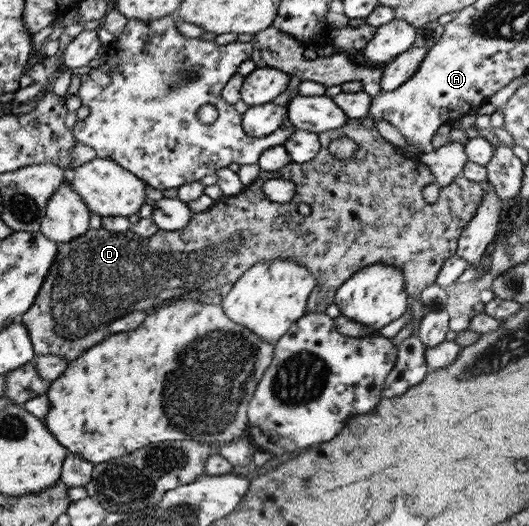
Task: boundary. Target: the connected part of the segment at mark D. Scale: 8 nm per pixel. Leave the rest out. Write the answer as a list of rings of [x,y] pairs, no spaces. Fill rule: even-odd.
[[[371,117],[348,118],[341,128],[326,130],[318,133],[319,145],[321,148],[319,152],[307,162],[299,164],[291,161],[283,168],[276,171],[261,171],[259,176],[251,182],[251,184],[244,185],[243,190],[235,196],[222,196],[216,200],[206,211],[200,213],[192,213],[189,224],[182,230],[165,231],[158,229],[153,236],[142,237],[131,230],[125,232],[115,232],[105,230],[101,227],[99,230],[87,230],[81,236],[73,240],[61,243],[58,245],[57,254],[54,256],[54,263],[48,270],[47,276],[37,293],[36,299],[29,307],[27,312],[24,312],[18,321],[25,325],[28,330],[29,338],[31,339],[35,355],[61,355],[69,362],[80,357],[85,351],[88,351],[93,345],[99,344],[109,334],[108,326],[115,322],[118,318],[131,314],[135,311],[145,311],[149,308],[158,308],[159,304],[163,304],[165,300],[173,296],[192,297],[196,292],[203,293],[206,290],[220,289],[224,284],[234,284],[239,280],[239,277],[254,264],[267,260],[283,260],[288,258],[297,264],[302,264],[307,270],[316,278],[313,290],[310,292],[310,297],[307,301],[306,313],[309,312],[325,312],[325,308],[334,302],[334,296],[337,289],[350,277],[355,274],[355,271],[360,271],[370,264],[383,263],[397,267],[404,276],[405,290],[409,298],[418,298],[422,290],[429,288],[435,283],[438,272],[440,271],[442,262],[454,255],[457,250],[458,238],[464,232],[467,223],[474,217],[477,205],[482,201],[485,194],[485,185],[480,182],[475,182],[463,176],[455,177],[451,184],[440,187],[439,197],[437,201],[430,205],[423,199],[421,190],[428,184],[436,182],[434,174],[429,170],[429,167],[419,159],[409,158],[403,156],[393,143],[387,141],[377,130],[377,125]],[[347,137],[357,144],[357,150],[345,160],[340,160],[332,154],[329,154],[328,144],[336,138]],[[273,178],[282,178],[283,180],[292,180],[296,184],[295,194],[289,202],[273,202],[264,195],[263,185],[268,180]],[[299,204],[309,204],[311,212],[307,216],[299,213]]]

